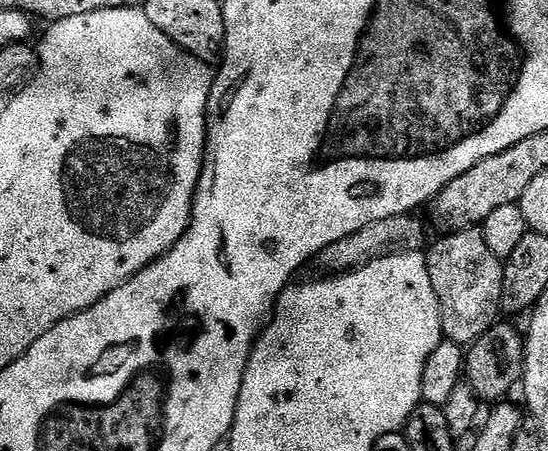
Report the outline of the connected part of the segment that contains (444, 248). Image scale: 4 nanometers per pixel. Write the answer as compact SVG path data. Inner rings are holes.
M482 228L461 229L446 235L448 237L441 238L436 245L434 242L426 250L425 256L435 288L449 306L450 315L443 318L446 340L467 347L500 320L499 313L503 309L504 262L489 247Z

